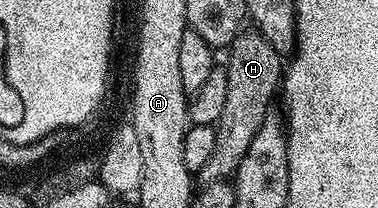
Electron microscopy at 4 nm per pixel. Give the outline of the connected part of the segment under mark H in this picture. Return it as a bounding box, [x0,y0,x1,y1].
[197,31,283,186]

